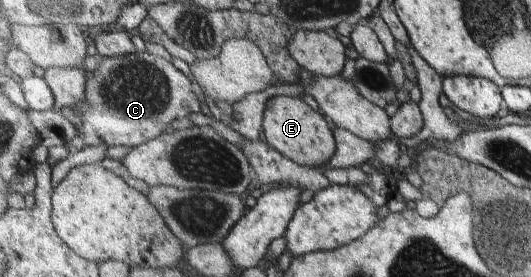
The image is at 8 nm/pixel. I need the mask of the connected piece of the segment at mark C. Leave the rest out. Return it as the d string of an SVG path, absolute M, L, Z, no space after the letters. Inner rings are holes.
M147 50L138 51L123 57L110 57L107 60L102 58L99 68L92 74L92 80L88 82L88 103L85 103L84 109L84 122L78 126L79 134L84 138L84 142L87 145L97 145L104 142L106 145L127 145L130 147L137 147L138 145L144 144L149 140L155 139L162 133L170 131L169 123L173 119L178 119L180 117L187 117L189 113L200 112L200 100L194 96L192 92L192 78L188 78L188 74L181 72L172 64L169 57L155 55L154 53L149 53Z

